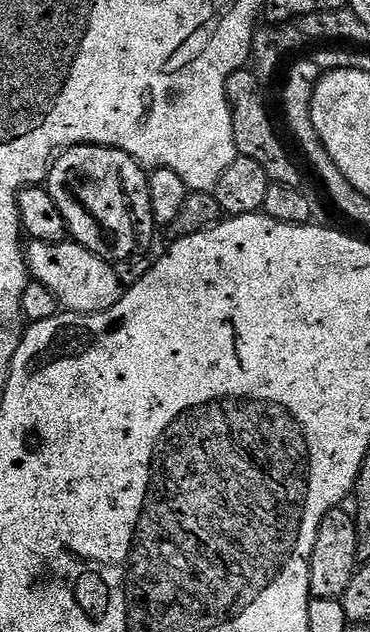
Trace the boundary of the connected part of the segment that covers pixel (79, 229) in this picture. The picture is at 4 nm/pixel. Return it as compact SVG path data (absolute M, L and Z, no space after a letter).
M82 144L68 147L58 155L45 187L65 218L70 239L104 260L116 262L149 247L157 231L148 177L135 157L122 148Z

